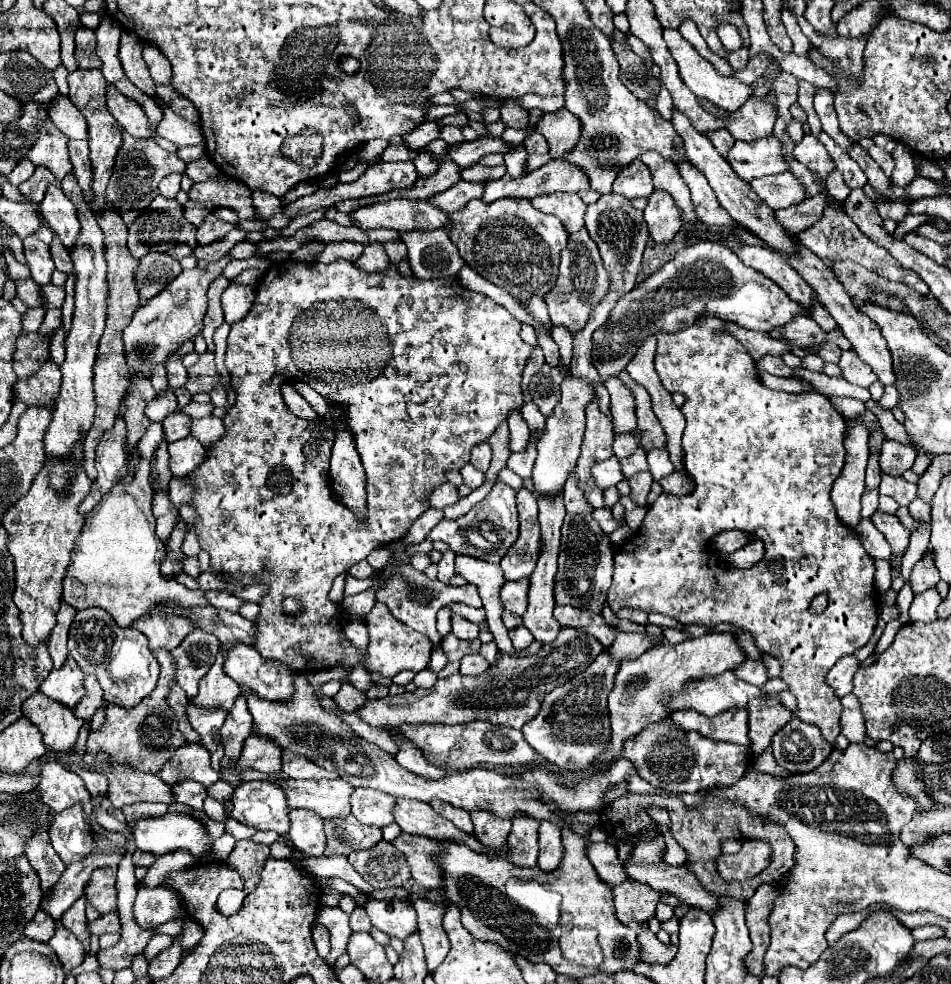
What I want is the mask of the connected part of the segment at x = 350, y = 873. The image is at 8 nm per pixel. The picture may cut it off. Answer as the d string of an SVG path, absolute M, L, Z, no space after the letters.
M308 856L308 858L304 858L304 866L310 874L314 874L318 878L342 878L362 892L368 890L368 884L364 884L364 880L360 880L360 874L354 872L354 868L352 868L352 864L348 864L346 856L318 856L318 858Z

